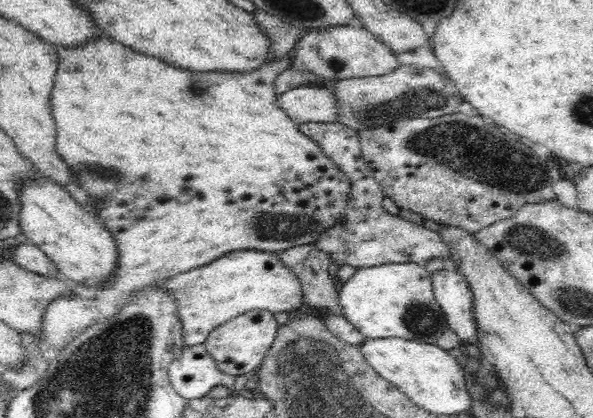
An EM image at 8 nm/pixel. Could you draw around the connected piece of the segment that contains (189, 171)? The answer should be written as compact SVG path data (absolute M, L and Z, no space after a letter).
M101 36L94 40L87 40L82 46L65 48L56 47L59 58L55 85L51 90L50 108L55 120L56 140L55 151L57 155L70 167L72 175L79 187L89 194L88 197L102 199L96 207L96 215L103 222L103 227L111 233L117 244L118 264L112 278L104 284L89 286L76 284L72 294L56 297L47 309L44 309L40 321L40 332L35 335L39 341L48 343L61 351L65 345L73 341L77 333L91 327L93 323L113 317L131 303L133 293L155 283L161 279L169 279L178 273L189 269L203 267L229 252L239 250L255 250L267 252L280 252L296 245L307 245L314 242L323 230L333 225L341 225L343 212L347 207L347 194L350 190L348 177L327 157L321 148L306 135L299 131L298 123L293 121L285 111L276 104L276 94L273 87L278 75L288 69L290 57L288 54L281 59L271 60L260 65L257 69L248 72L198 72L183 69L156 57L149 57L127 47L109 37Z

